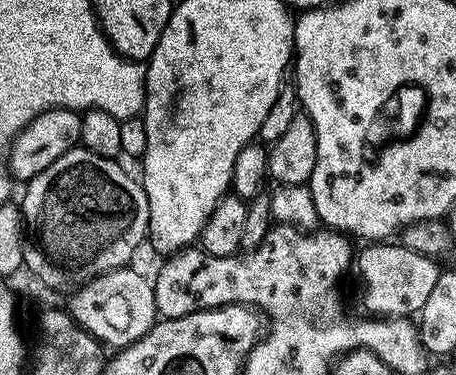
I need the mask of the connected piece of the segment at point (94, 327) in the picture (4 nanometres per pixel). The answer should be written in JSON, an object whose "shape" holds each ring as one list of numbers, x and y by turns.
{"shape":[[127,265,118,267,115,271,106,271,102,275,97,275,95,279,91,279,85,287,79,287,69,292,68,295,68,299,70,299,68,314,70,318,83,331,94,336,99,344,105,345,107,348,110,346,110,349,121,349,140,341,140,337,144,337,144,333,153,329,156,320,159,318,156,301,154,300,153,282,149,278,145,279,140,272,133,271,132,268,133,266]]}

